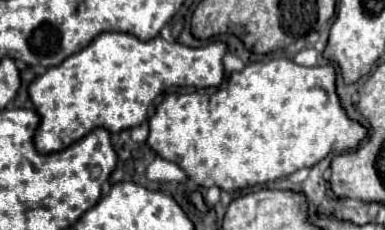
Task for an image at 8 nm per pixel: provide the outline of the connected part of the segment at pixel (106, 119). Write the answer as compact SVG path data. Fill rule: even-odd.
M106 31L78 53L50 67L44 75L34 79L28 87L28 97L40 117L34 133L34 147L38 153L56 153L82 139L98 127L120 133L146 121L148 105L166 87L218 87L224 81L222 57L226 45L216 41L206 47L186 47L182 43L168 43L162 37L138 41L134 35Z

